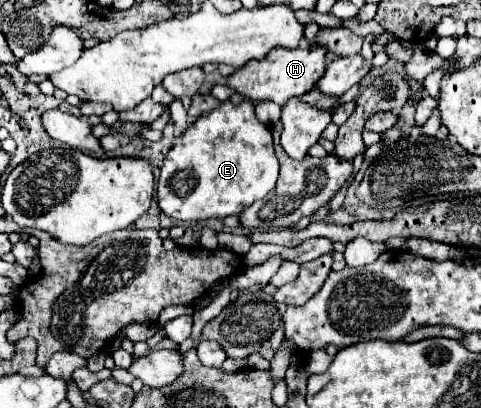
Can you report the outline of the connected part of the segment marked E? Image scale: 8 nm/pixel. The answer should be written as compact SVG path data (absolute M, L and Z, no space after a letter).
M224 101L214 111L200 115L168 151L158 183L158 203L168 217L180 221L222 219L240 215L242 209L270 193L276 181L278 159L270 127L258 121L250 101L240 105Z

